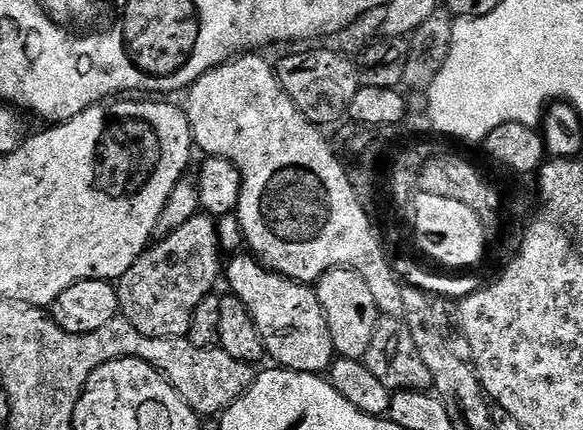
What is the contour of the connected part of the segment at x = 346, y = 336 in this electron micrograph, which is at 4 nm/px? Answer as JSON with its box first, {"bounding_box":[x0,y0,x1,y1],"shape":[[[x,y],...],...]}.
{"bounding_box":[316,269,380,359],"shape":[[[329,269],[316,282],[316,292],[320,307],[324,307],[324,319],[328,319],[328,331],[332,334],[335,354],[348,359],[365,358],[380,314],[372,290],[369,289],[368,283],[364,283],[364,275],[351,269]]]}

